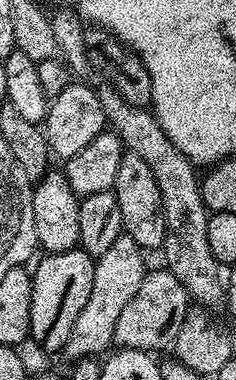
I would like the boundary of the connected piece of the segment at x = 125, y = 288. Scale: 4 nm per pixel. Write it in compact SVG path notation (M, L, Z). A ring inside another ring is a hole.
M123 233L118 240L114 240L114 244L110 244L102 257L95 259L90 300L86 300L86 308L82 308L82 313L78 315L78 324L74 324L74 332L70 332L70 340L64 345L63 357L71 360L96 358L113 349L114 327L118 325L118 316L122 316L126 304L134 300L134 292L138 292L144 279L144 258L146 254L140 245L129 234Z

